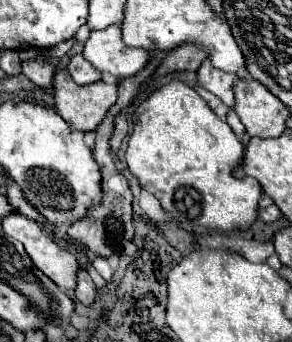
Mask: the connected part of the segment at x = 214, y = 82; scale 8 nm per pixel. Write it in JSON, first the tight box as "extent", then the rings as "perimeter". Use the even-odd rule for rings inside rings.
{"extent":[197,62,235,108],"perimeter":[[[203,62],[201,68],[197,70],[197,78],[199,78],[199,84],[203,88],[207,88],[215,96],[219,96],[229,108],[233,108],[235,100],[233,100],[233,90],[231,88],[235,84],[235,74],[215,70],[215,66],[211,66],[211,62]]]}

